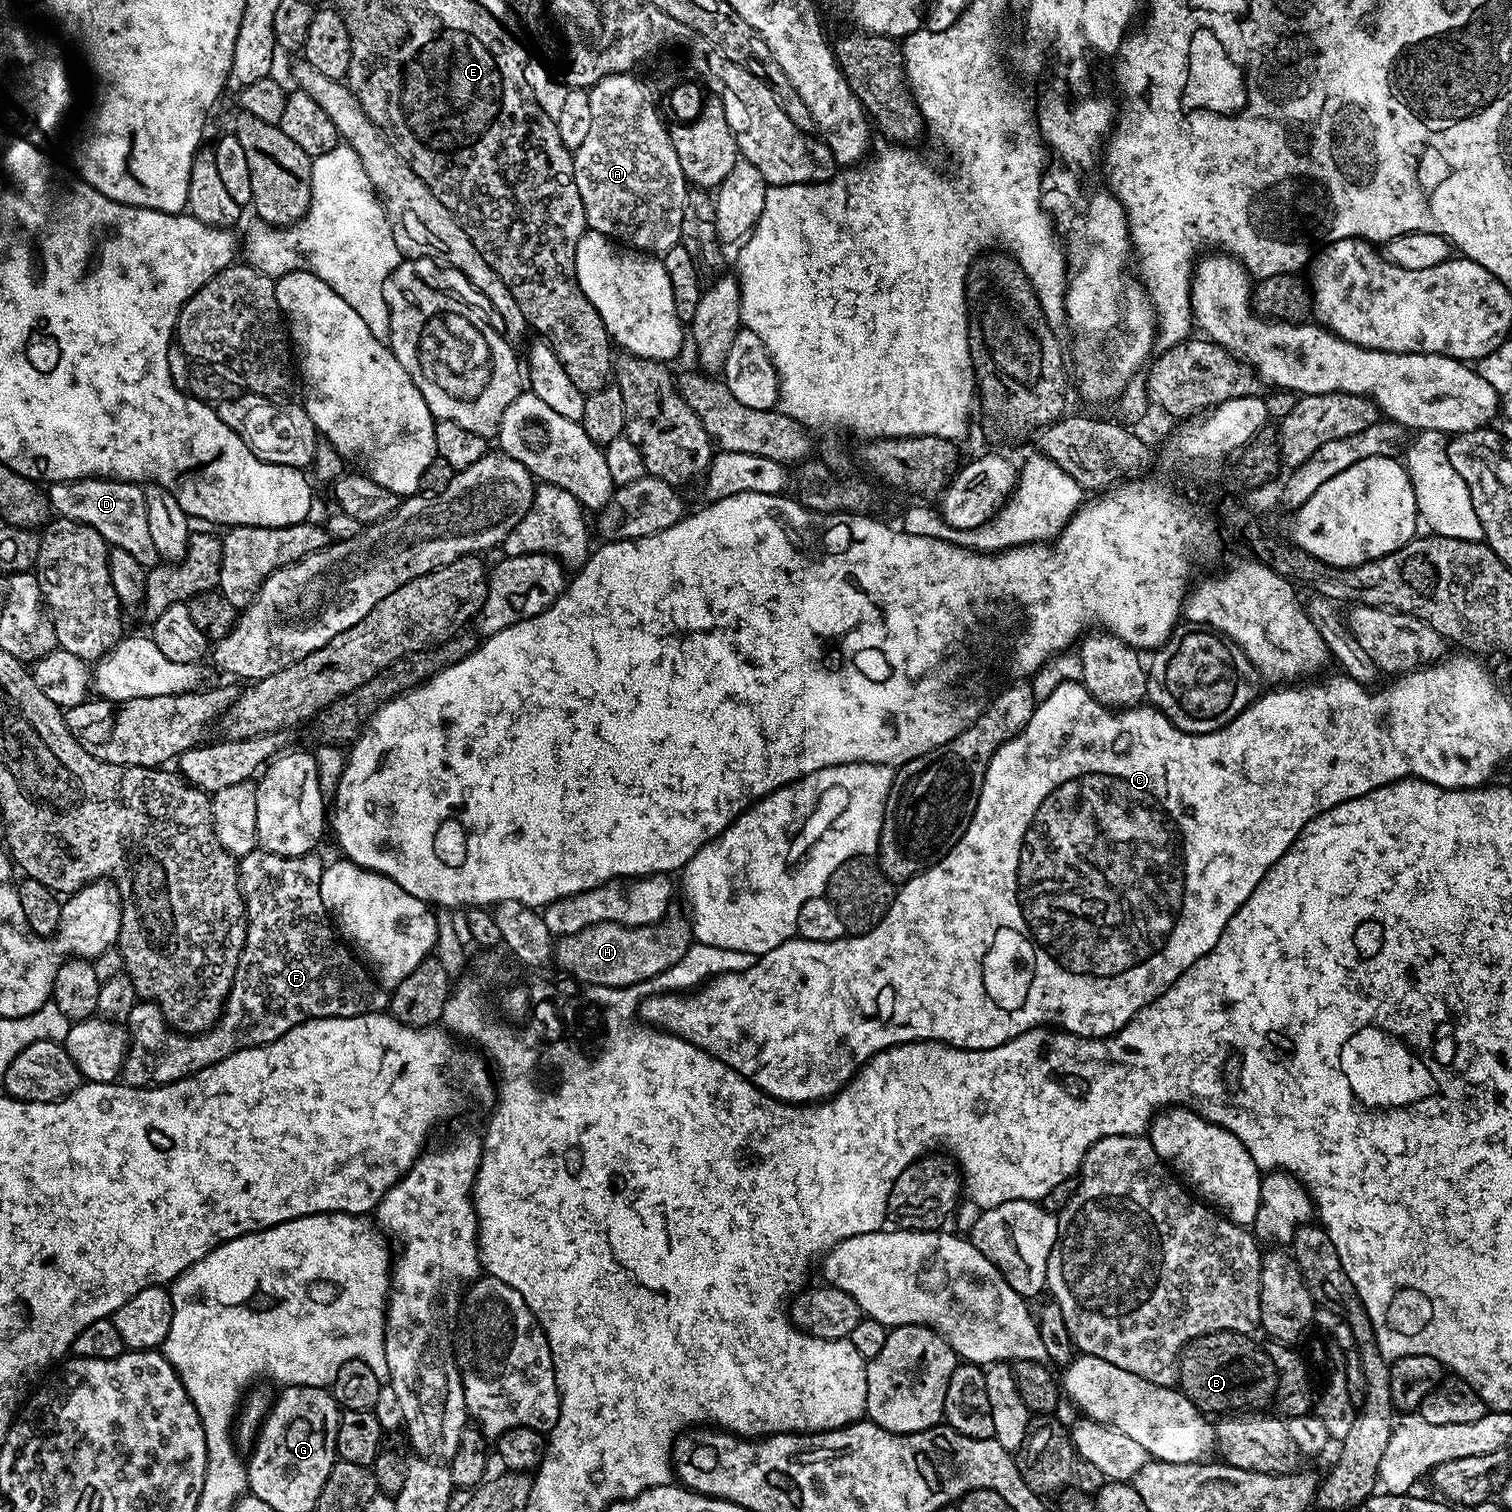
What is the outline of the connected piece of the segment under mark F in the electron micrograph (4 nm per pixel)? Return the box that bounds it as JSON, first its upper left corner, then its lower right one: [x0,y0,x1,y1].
[122,854,389,1088]

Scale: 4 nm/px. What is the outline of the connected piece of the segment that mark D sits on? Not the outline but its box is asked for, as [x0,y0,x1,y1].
[47,478,160,570]

